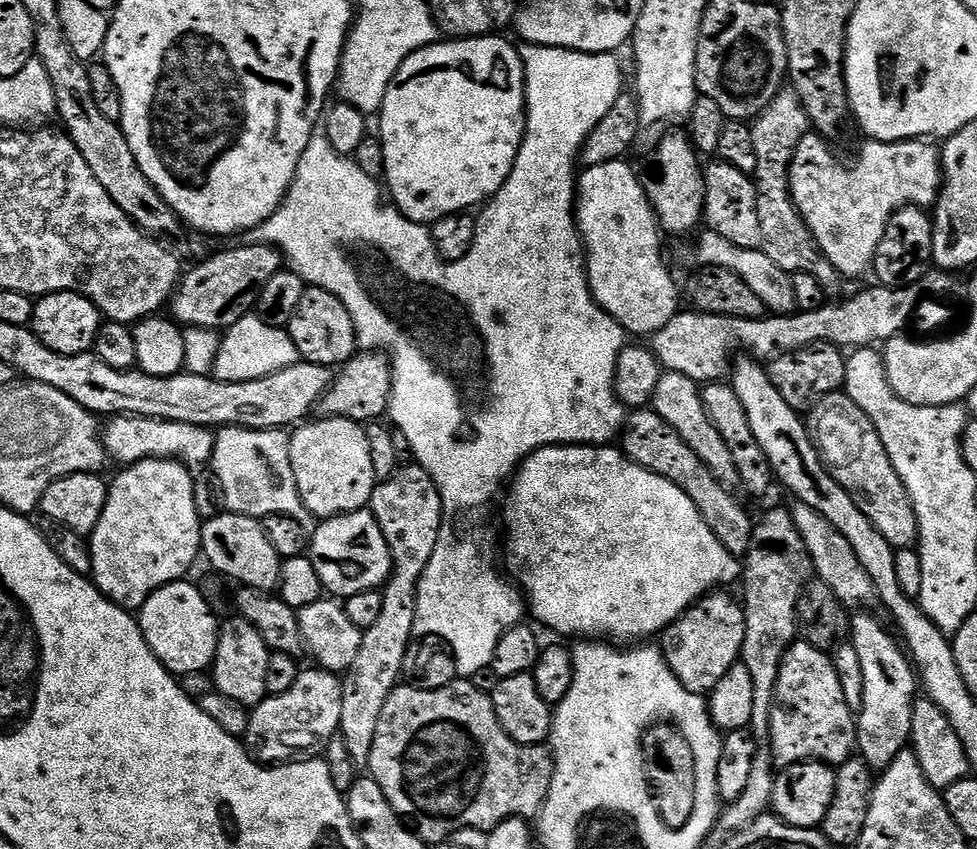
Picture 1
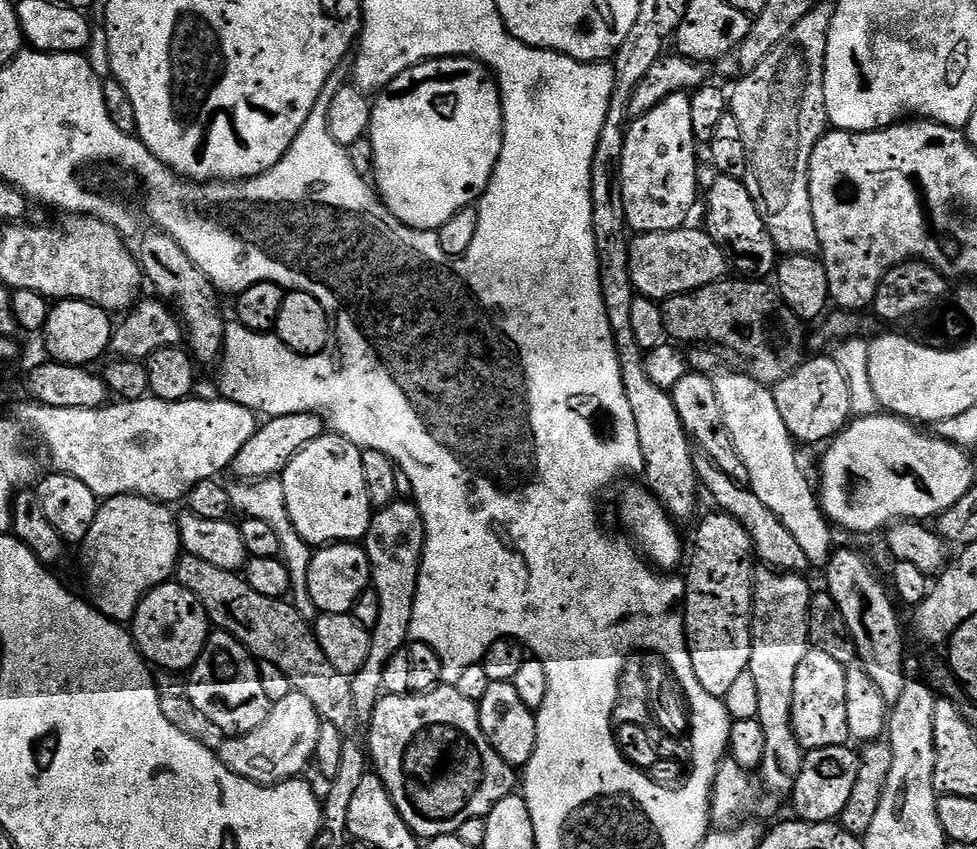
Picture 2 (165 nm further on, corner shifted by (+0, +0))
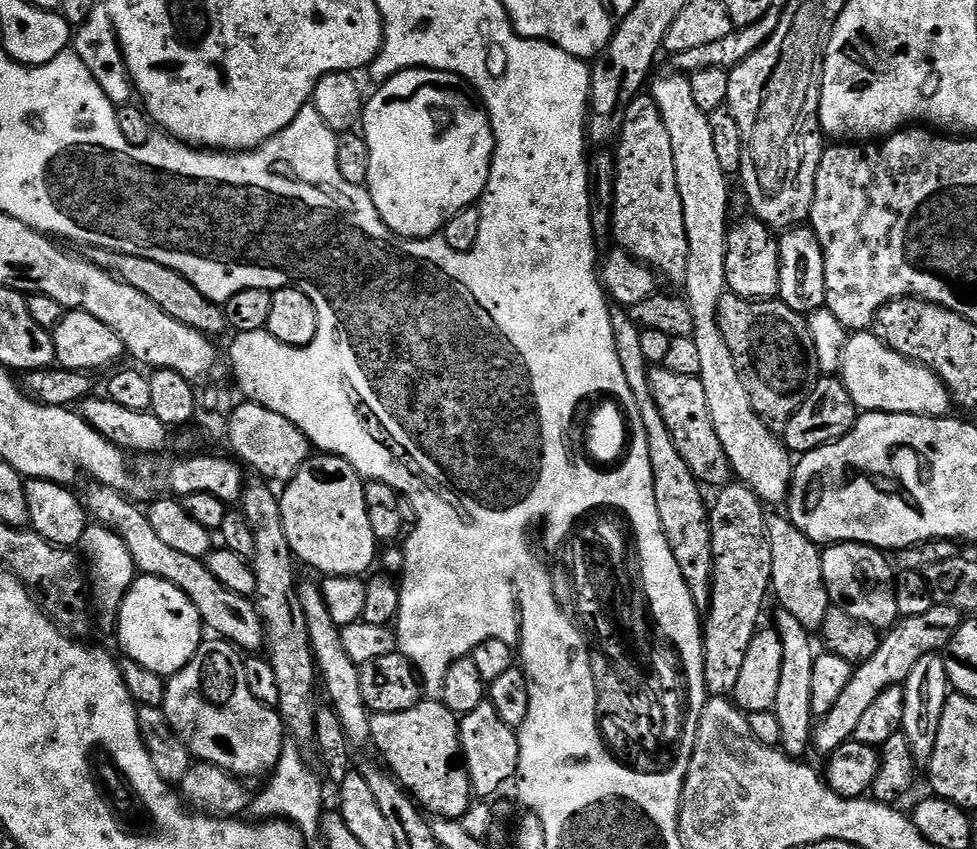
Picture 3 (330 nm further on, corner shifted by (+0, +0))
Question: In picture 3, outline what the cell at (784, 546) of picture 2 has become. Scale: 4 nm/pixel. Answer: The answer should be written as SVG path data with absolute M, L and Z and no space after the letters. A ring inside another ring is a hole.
M769 515L768 537L772 543L772 587L774 600L785 612L794 614L798 622L802 622L809 630L819 630L823 624L828 609L833 607L828 597L826 582L822 578L822 548L816 544L798 526L794 526L787 515Z

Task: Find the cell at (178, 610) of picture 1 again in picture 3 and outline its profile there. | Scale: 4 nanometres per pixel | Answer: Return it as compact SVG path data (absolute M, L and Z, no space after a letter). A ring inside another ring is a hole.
M137 575L118 613L123 655L146 670L171 678L192 659L202 643L202 621L195 603L176 585L160 577Z

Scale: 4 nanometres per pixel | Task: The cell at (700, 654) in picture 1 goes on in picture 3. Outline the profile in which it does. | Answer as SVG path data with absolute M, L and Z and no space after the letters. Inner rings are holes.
M733 482L715 493L712 521L712 602L702 624L704 686L716 698L735 693L742 664L761 627L760 611L772 587L772 543L768 537L765 505L743 482Z

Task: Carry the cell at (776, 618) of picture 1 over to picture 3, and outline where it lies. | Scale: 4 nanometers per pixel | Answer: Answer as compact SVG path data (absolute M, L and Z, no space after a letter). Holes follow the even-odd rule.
M777 611L774 627L782 642L782 678L778 678L778 698L774 709L778 727L782 729L780 748L784 755L804 758L814 744L814 713L812 711L812 687L814 686L814 662L818 655L812 649L813 633L794 618L794 614Z

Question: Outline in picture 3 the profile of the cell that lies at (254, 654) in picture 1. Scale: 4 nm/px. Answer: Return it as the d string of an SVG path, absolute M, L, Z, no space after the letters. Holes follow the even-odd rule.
M205 639L192 661L167 681L164 713L177 736L186 745L189 753L201 764L213 764L245 782L267 777L276 769L280 755L284 752L286 729L276 708L267 708L254 694L246 682L245 657L241 649L227 640Z

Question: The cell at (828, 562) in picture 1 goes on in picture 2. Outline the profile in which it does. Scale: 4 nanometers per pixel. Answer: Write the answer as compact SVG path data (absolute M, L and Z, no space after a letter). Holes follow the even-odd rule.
M741 372L717 375L715 382L718 406L722 406L722 414L726 418L726 430L730 430L730 438L734 438L734 450L738 450L746 465L747 487L758 494L758 499L769 510L774 510L774 514L778 514L778 522L782 522L782 526L794 534L809 565L813 569L827 569L834 551L834 528L820 508L813 481L811 484L807 474L800 469L800 460L796 457L797 441L792 439L790 430L786 430L782 414L778 414L778 402L774 402L772 388L759 384L751 375Z

